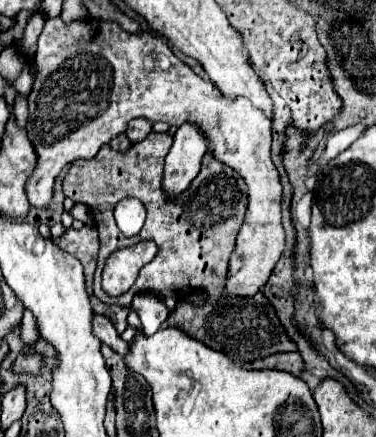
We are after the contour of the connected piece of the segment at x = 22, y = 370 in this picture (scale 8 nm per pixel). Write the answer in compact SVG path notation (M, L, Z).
M25 350L15 358L11 370L17 376L33 376L33 378L37 378L41 374L43 366L45 366L45 356L43 354L35 352L35 350Z

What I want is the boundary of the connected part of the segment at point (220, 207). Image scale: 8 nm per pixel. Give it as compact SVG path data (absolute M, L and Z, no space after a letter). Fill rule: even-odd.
M151 132L143 142L137 142L125 154L105 146L91 160L75 160L63 180L65 196L75 202L87 204L93 212L93 220L101 240L93 292L101 302L109 306L129 306L131 298L145 290L175 298L183 298L193 290L207 290L211 292L211 298L217 298L225 292L225 282L229 276L229 258L235 250L237 234L247 214L247 184L233 168L207 154L203 158L201 172L191 182L191 186L175 198L167 196L163 190L163 164L171 144L171 134ZM123 198L137 198L147 208L147 220L143 224L143 230L133 238L123 236L113 220L113 208ZM143 240L153 240L157 244L157 256L141 268L139 278L129 292L117 298L107 296L101 288L101 272L105 260L113 252Z

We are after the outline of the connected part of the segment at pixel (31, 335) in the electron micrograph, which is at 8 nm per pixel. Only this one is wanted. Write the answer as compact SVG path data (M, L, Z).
M24 309L21 338L23 338L23 341L26 344L34 347L37 340L37 335L36 320L29 310Z

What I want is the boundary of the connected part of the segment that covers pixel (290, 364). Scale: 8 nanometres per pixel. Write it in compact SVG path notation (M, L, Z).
M289 352L289 354L275 354L269 358L261 358L255 362L249 362L245 368L255 368L255 370L265 370L265 368L275 368L275 370L285 370L295 376L301 374L305 368L305 362L299 352Z

